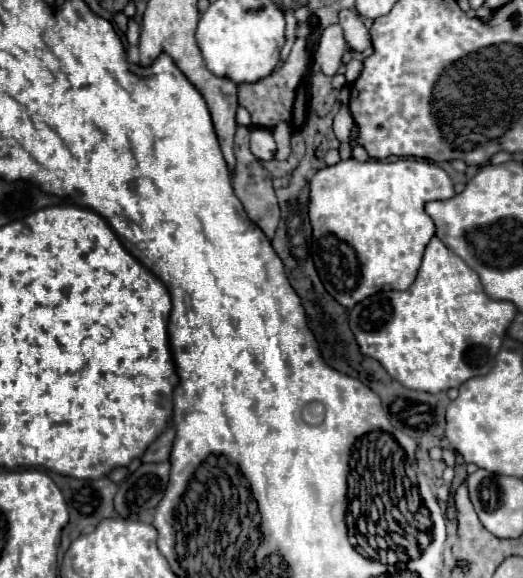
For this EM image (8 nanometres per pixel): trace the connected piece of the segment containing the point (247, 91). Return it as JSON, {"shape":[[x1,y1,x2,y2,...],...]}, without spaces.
{"shape":[[298,37,294,41,294,47,290,51,290,57,286,59,286,63,276,69,274,73,270,73,268,77,256,81,256,83,242,83,238,87,238,103,242,107,246,107,252,115,252,125,256,127,266,127,266,129,274,129,278,123,288,123,292,119,292,103,294,103,294,93,296,87,300,83,300,79,304,77,308,69,308,53,306,53,306,39]]}

